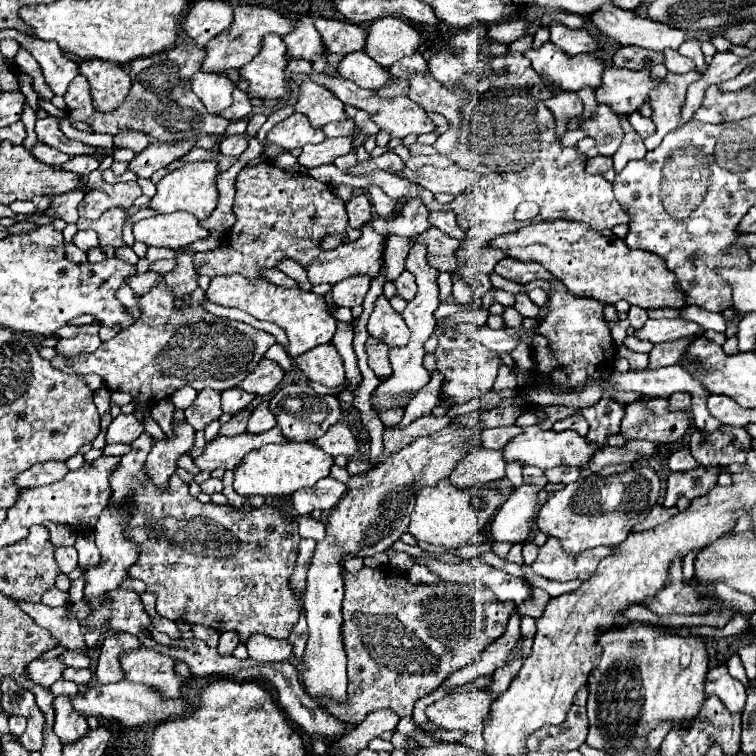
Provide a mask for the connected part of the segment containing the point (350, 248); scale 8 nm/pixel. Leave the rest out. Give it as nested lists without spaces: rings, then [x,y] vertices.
[[[370,226],[364,228],[362,236],[354,242],[344,242],[340,244],[338,248],[334,250],[326,250],[322,252],[322,256],[318,256],[318,260],[314,260],[314,264],[310,264],[310,268],[306,268],[308,272],[308,280],[312,286],[316,284],[322,284],[322,282],[328,282],[328,284],[336,284],[344,278],[350,278],[350,276],[378,276],[380,274],[380,266],[382,266],[382,248],[384,248],[384,240],[386,236],[380,236],[376,234]]]

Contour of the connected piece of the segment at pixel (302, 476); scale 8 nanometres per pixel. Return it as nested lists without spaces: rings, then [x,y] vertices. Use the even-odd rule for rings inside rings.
[[[286,440],[284,444],[266,444],[254,452],[248,452],[244,460],[234,468],[234,490],[238,494],[260,494],[260,496],[290,496],[298,488],[310,488],[320,478],[328,476],[334,458],[322,448],[310,442]]]

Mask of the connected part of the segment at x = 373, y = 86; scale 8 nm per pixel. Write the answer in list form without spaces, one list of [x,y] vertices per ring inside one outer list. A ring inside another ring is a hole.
[[[352,52],[352,54],[346,54],[340,62],[338,62],[338,74],[342,78],[348,78],[352,82],[356,82],[358,86],[362,88],[368,88],[368,90],[380,90],[384,88],[390,80],[396,84],[398,80],[392,78],[390,70],[376,64],[370,56],[366,56],[366,52]]]

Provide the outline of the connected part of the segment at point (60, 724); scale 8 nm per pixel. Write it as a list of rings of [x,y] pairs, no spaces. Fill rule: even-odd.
[[[58,696],[54,700],[54,710],[56,710],[54,734],[62,740],[62,744],[74,744],[76,740],[88,734],[90,728],[86,718],[78,716],[78,712],[70,708],[70,700],[66,700],[66,696]]]

